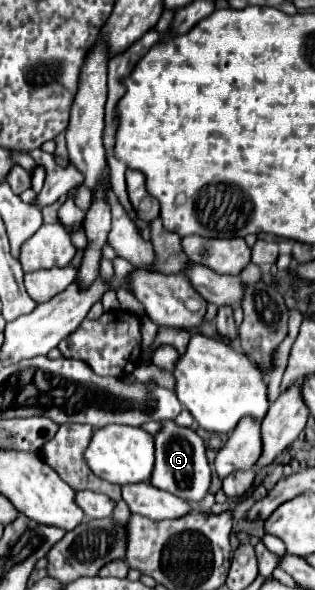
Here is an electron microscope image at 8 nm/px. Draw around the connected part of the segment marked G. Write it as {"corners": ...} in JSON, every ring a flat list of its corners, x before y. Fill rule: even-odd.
{"corners":[[174,420,160,422,160,430,154,434,156,442,156,464,150,482,166,492,172,492,174,496,198,502,204,498,210,486,210,464,206,460,206,444,192,428,178,426]]}

